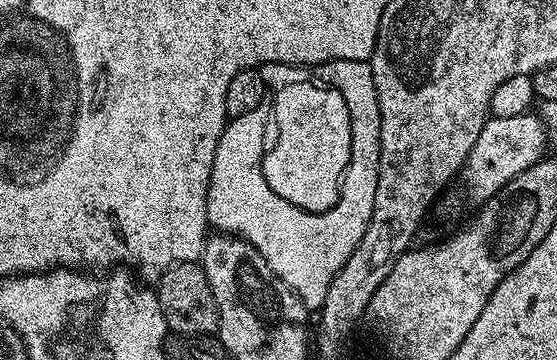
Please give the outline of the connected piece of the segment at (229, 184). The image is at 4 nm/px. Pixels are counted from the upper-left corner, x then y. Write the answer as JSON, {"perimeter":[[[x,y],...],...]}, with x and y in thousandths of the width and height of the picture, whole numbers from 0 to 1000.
{"perimeter":[[[661,167],[583,169],[564,189],[562,208],[575,233],[609,250],[625,292],[632,392],[630,444],[618,481],[623,531],[616,531],[616,564],[598,567],[587,608],[558,608],[558,592],[537,597],[537,586],[522,586],[515,575],[519,558],[508,547],[494,553],[479,531],[479,508],[465,497],[465,464],[458,464],[458,408],[465,408],[465,386],[481,394],[481,367],[458,342],[443,342],[451,336],[415,336],[400,356],[382,436],[372,528],[372,614],[388,644],[427,653],[454,678],[461,703],[476,714],[483,747],[531,808],[546,853],[573,858],[594,772],[619,736],[666,611],[680,489],[684,325],[677,236],[670,236],[670,192]]]}

